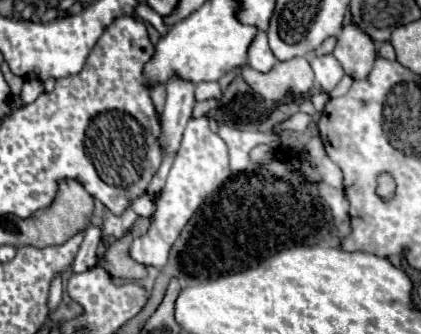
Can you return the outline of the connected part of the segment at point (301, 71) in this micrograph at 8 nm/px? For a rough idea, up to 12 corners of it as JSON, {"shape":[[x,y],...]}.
{"shape":[[305,58],[277,62],[267,74],[249,66],[243,80],[281,104],[313,88]]}

